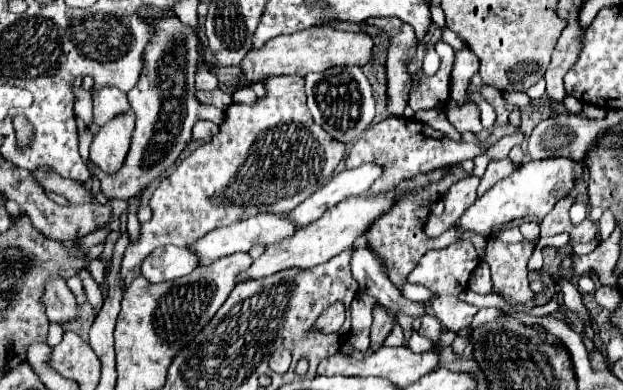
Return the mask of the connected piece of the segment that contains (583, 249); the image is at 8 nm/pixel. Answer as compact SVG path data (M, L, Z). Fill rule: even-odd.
M573 239L569 241L569 244L572 246L572 252L576 253L577 255L586 255L590 252L594 251L598 245L600 245L600 241L598 239L594 239L594 241L590 241L590 243L578 243L575 242Z

